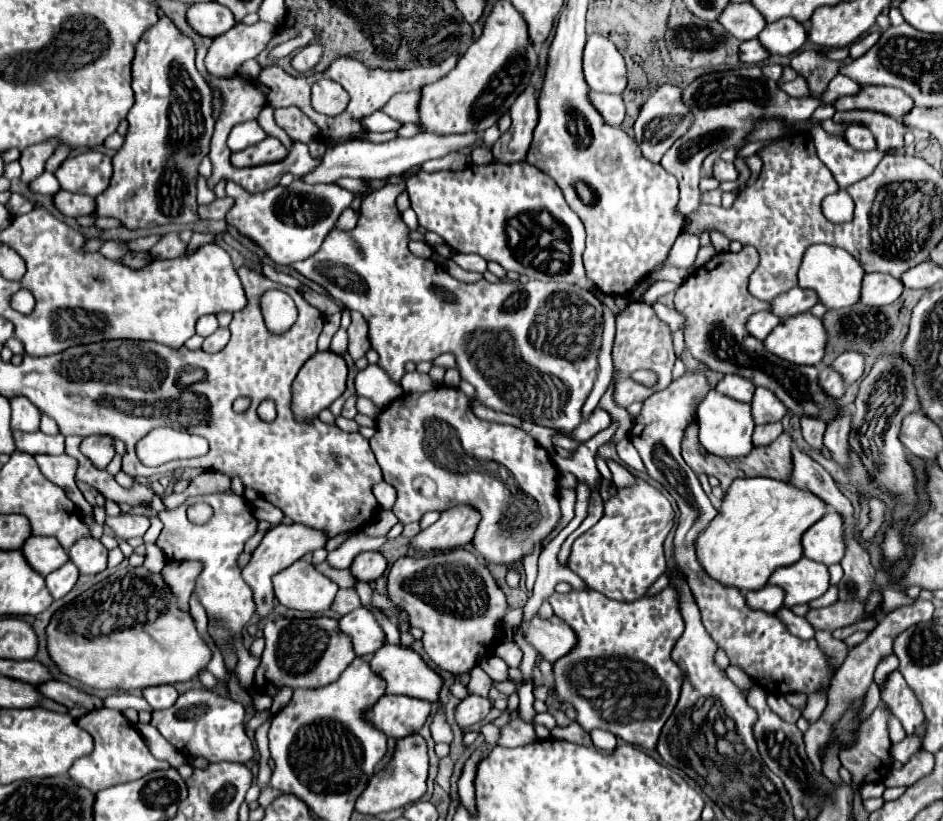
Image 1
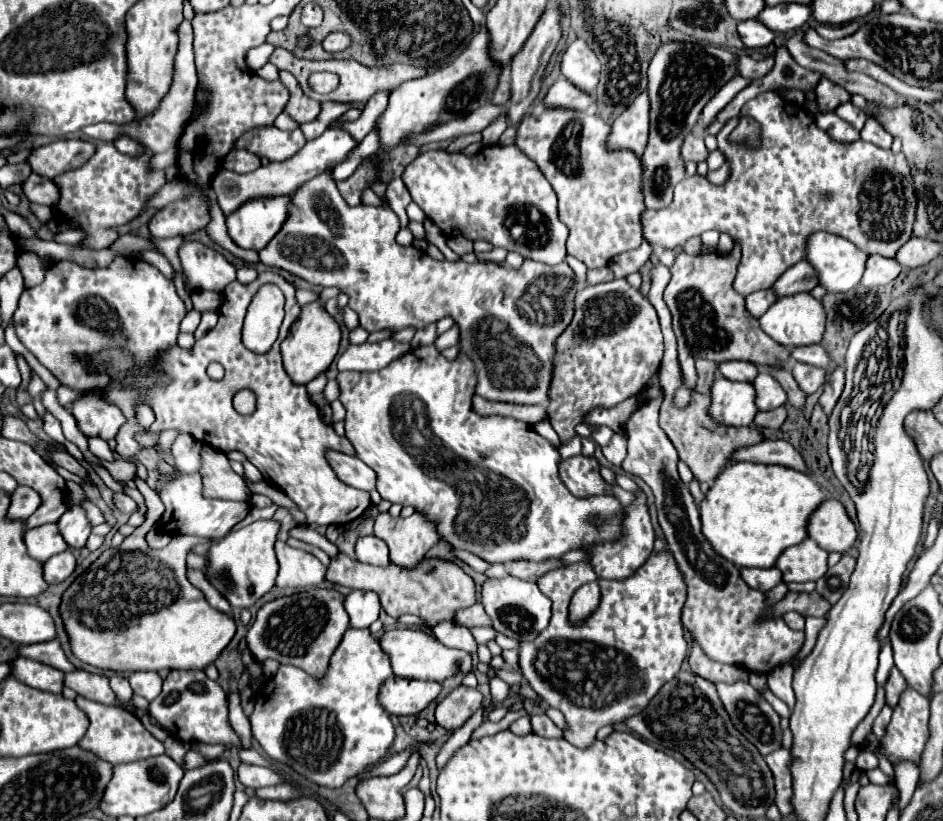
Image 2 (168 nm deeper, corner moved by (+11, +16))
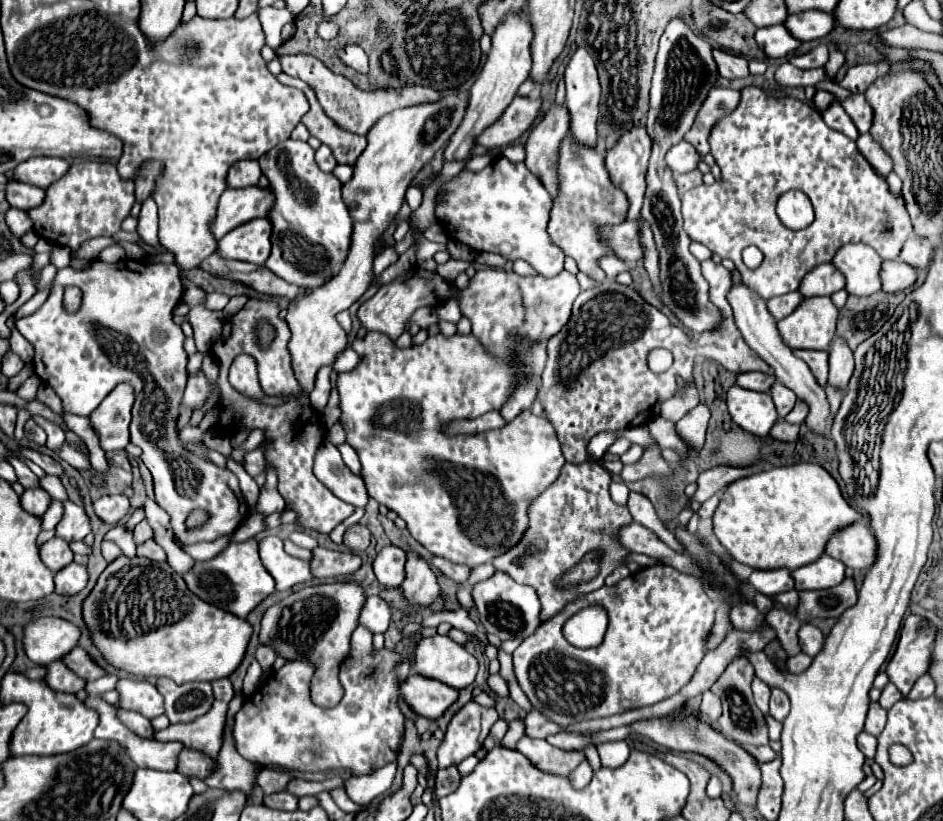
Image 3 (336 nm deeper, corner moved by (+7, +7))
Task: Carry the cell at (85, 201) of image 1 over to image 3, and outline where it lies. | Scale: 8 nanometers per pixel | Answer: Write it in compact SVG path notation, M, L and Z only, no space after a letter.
M12 171L8 173L8 189L6 189L6 199L12 207L18 207L18 209L34 209L36 205L42 205L44 203L44 189L36 187L36 185L24 185L24 183L16 183L12 181Z

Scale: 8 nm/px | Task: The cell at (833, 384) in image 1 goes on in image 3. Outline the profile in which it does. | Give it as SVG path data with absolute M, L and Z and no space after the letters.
M796 401L796 405L794 405L794 409L786 415L786 421L790 421L790 423L802 423L804 419L808 417L808 405L804 405L804 401Z

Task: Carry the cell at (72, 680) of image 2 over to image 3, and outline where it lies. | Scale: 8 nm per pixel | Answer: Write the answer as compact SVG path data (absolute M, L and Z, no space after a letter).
M118 707L118 717L134 733L140 733L142 737L152 737L152 725L150 725L148 719L144 719L144 715L132 713L132 711L124 711L124 709Z

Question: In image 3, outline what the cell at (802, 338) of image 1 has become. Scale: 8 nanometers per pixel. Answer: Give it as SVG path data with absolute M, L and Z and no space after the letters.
M810 297L778 321L778 331L790 349L828 349L836 331L836 317L838 309L830 297Z

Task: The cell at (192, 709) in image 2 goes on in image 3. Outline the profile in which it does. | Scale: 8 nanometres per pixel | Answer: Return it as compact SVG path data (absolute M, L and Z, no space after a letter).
M160 677L156 687L166 701L164 715L170 719L170 723L190 723L212 709L214 693L208 681L176 685L172 679Z

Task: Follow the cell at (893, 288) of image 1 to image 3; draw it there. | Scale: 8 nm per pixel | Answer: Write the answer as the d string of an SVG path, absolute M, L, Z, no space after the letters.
M898 259L884 261L880 271L880 281L882 281L882 291L888 291L888 293L908 289L916 281L916 269L912 269L910 265Z

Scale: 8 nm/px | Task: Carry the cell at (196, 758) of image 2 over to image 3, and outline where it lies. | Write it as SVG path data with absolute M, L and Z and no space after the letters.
M235 694L229 703L226 722L223 730L223 745L216 757L214 769L208 773L204 783L208 787L220 789L242 789L248 793L252 783L256 781L256 769L250 761L244 761L236 753L235 742L232 737L232 726L235 714L241 709L244 702L243 694Z

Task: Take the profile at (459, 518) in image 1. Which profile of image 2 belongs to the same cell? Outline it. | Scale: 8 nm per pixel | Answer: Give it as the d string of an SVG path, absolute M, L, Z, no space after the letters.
M368 508L368 514L374 520L374 534L388 544L390 560L400 568L410 570L418 566L426 552L438 542L436 526L420 514L412 514L410 518L392 518L376 508Z

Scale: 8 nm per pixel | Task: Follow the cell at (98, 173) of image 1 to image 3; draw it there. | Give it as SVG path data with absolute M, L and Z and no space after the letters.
M32 157L14 169L14 181L30 183L46 189L48 185L52 185L52 181L58 181L60 177L64 177L68 169L70 169L70 163L66 159Z

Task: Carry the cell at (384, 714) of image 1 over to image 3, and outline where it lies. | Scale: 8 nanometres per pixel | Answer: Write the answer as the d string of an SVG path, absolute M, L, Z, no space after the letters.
M412 673L400 683L400 695L418 717L438 719L456 701L458 691L436 679L426 679Z

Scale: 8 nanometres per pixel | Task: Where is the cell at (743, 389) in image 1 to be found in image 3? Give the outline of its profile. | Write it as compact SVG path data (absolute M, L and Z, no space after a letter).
M748 371L736 375L736 385L752 391L770 391L772 383L774 383L774 375L766 375L760 371Z

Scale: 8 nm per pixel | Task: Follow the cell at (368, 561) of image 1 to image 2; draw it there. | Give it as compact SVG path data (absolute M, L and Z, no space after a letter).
M376 536L358 538L358 542L356 542L356 558L360 562L372 564L372 566L388 566L390 564L388 546L386 546L384 540L380 540Z

